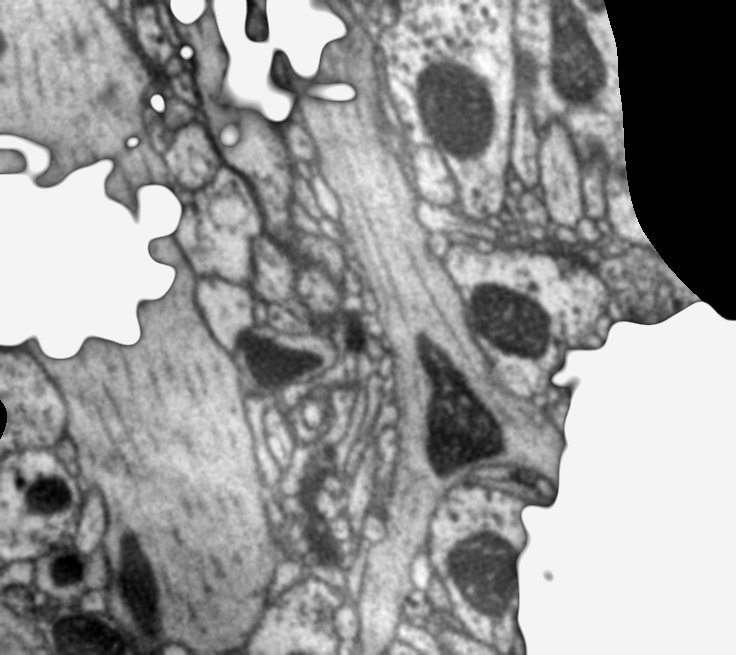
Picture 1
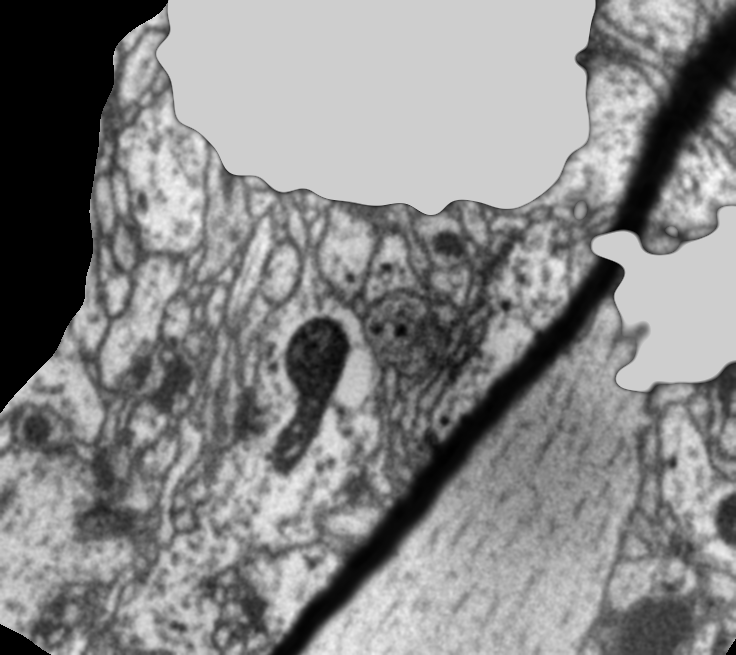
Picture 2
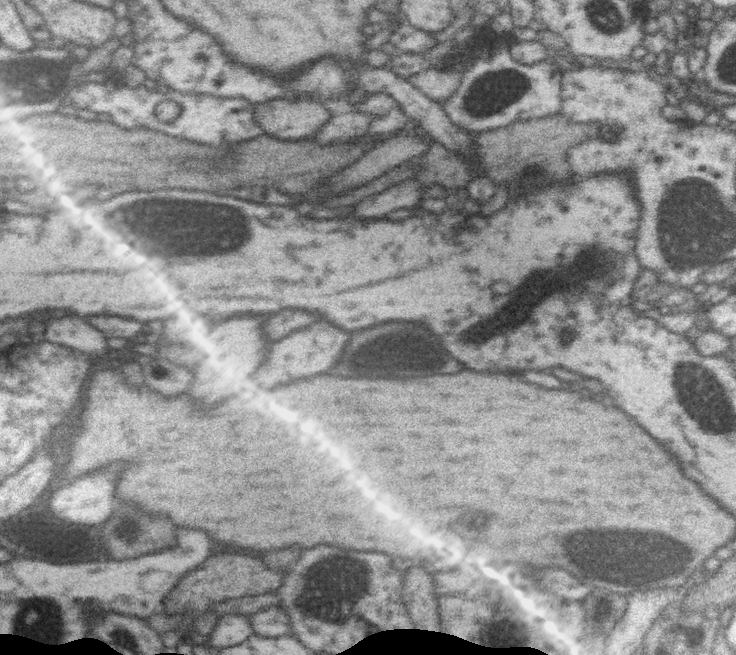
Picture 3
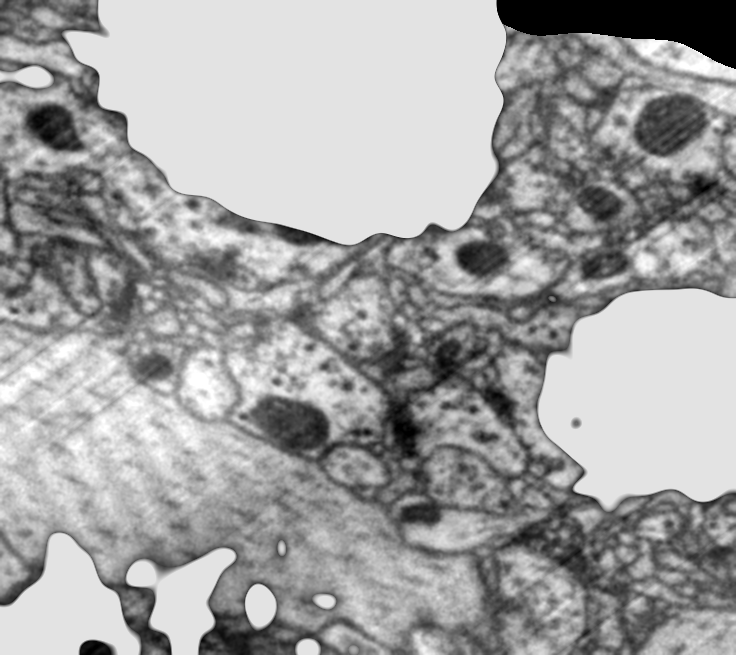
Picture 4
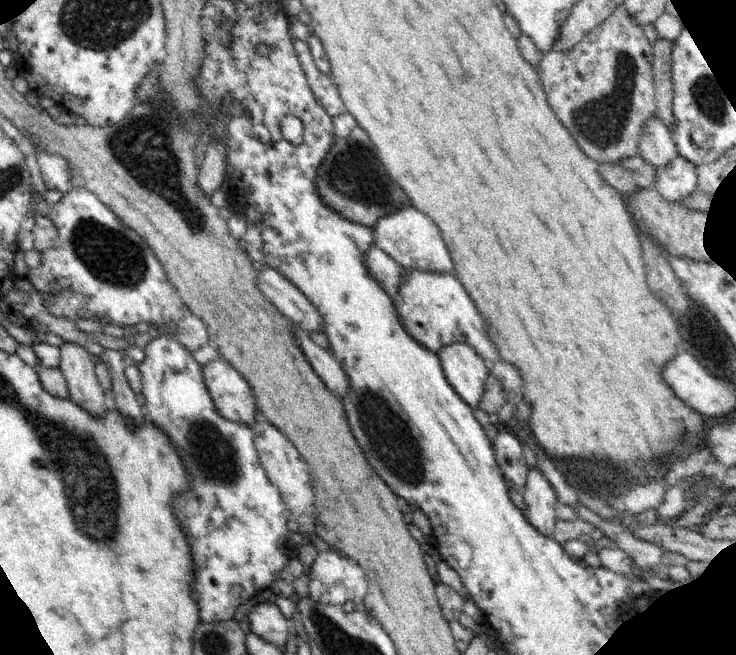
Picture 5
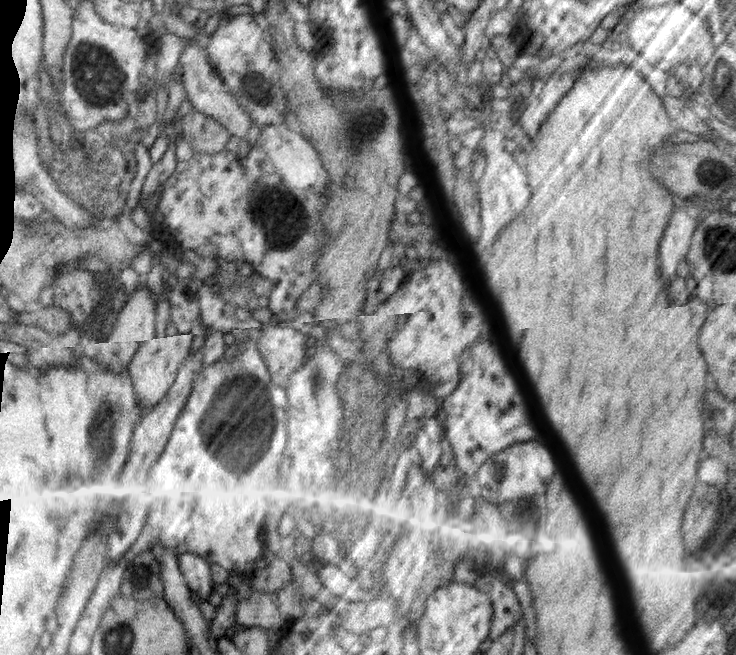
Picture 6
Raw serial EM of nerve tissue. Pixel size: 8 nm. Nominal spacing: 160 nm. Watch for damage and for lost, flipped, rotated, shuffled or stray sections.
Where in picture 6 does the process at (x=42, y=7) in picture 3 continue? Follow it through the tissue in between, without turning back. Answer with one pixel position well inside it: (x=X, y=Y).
(x=197, y=571)

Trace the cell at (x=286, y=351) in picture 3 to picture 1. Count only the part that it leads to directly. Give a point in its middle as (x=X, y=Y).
(x=227, y=310)

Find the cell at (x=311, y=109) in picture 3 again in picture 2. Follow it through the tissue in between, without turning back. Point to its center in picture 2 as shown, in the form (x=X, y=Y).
(x=281, y=277)

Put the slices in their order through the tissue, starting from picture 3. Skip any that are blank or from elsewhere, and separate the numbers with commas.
3, 5, 1, 6, 4, 2

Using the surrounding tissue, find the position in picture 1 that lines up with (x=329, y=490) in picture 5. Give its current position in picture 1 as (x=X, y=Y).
(x=345, y=56)

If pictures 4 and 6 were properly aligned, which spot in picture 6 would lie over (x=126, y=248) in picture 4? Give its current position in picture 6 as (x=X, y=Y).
(x=422, y=577)

